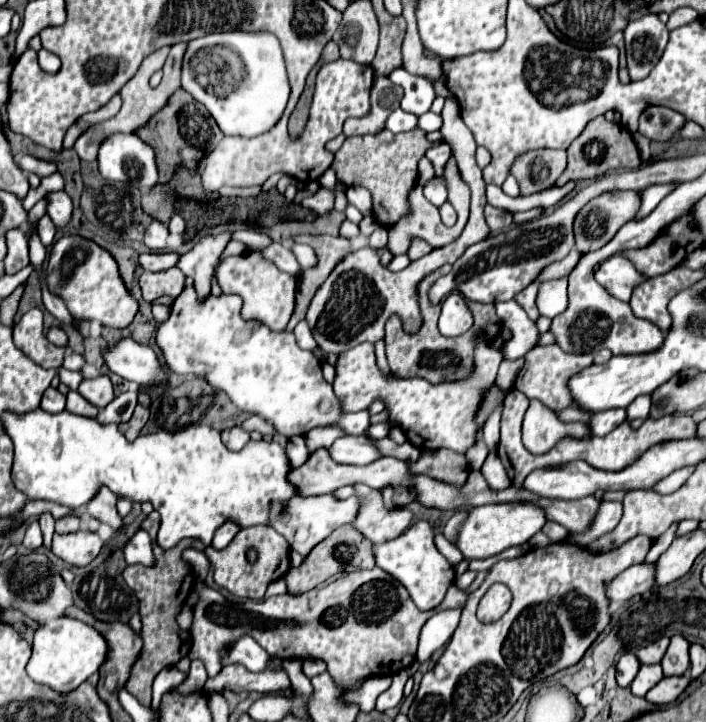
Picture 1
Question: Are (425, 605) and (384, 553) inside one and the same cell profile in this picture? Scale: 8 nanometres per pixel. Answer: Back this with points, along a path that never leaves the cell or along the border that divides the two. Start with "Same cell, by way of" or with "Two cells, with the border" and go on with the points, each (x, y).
Same cell, by way of (424, 579), (396, 572)

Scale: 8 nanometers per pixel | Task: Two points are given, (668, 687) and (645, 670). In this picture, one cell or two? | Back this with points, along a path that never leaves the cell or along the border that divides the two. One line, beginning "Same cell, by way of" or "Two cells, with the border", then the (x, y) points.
Two cells, with the border (646, 698), (648, 691), (650, 691), (650, 689), (652, 689), (654, 685), (657, 685), (665, 676)

